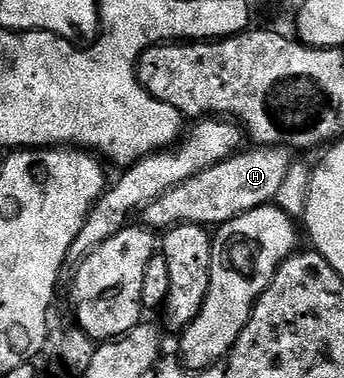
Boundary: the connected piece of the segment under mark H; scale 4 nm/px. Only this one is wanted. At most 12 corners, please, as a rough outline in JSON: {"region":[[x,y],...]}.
{"region":[[254,146],[141,209],[150,230],[227,224],[271,203],[292,163]]}

